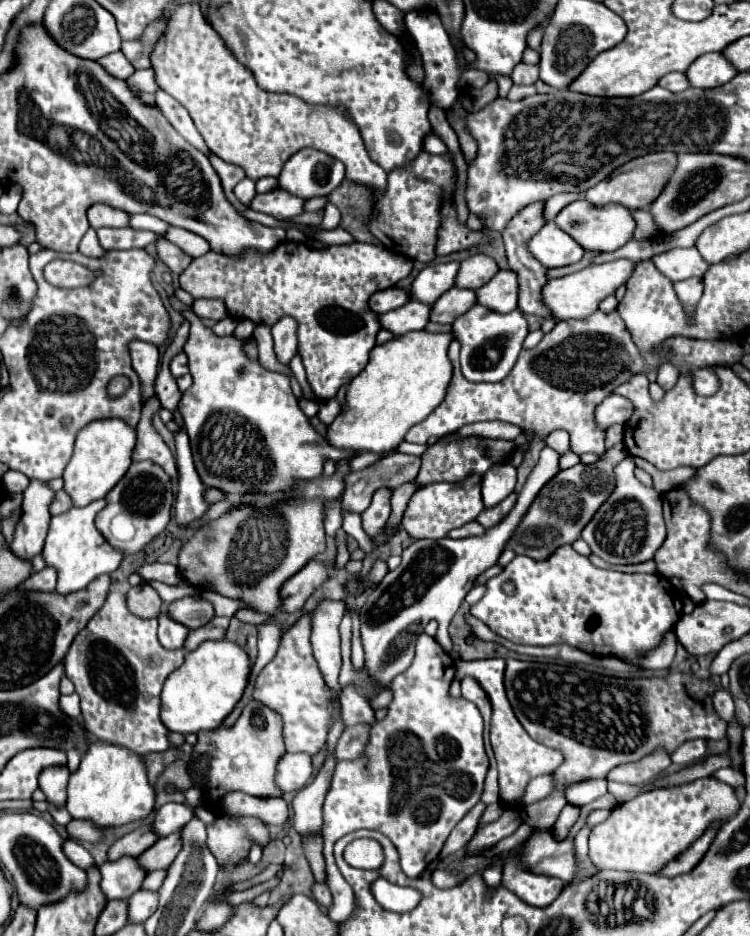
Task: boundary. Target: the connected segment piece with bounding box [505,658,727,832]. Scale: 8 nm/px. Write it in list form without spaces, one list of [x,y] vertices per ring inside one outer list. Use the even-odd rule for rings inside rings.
[[[507,660],[505,670],[505,690],[507,698],[513,706],[517,720],[523,728],[541,744],[551,744],[553,748],[565,754],[565,764],[553,772],[553,792],[543,800],[523,806],[521,820],[533,828],[533,832],[551,830],[559,812],[567,804],[565,788],[583,782],[605,778],[609,770],[619,764],[641,760],[651,752],[663,748],[667,754],[683,744],[685,740],[721,740],[725,738],[727,722],[719,718],[713,708],[713,694],[715,684],[705,678],[687,676],[681,672],[669,672],[667,676],[651,676],[651,678],[615,678],[615,676],[601,676],[595,672],[587,672],[577,666],[559,666],[559,664],[537,664],[537,662],[521,662],[521,660]]]

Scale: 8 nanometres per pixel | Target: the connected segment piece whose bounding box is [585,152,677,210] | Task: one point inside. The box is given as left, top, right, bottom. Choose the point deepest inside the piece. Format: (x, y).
(633, 185)

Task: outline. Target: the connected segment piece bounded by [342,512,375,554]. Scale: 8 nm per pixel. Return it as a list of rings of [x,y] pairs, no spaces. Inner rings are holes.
[[[345,513],[342,528],[348,535],[356,539],[363,550],[367,550],[367,554],[371,554],[375,550],[375,546],[371,546],[373,542],[369,542],[369,537],[362,529],[361,516],[359,514]]]

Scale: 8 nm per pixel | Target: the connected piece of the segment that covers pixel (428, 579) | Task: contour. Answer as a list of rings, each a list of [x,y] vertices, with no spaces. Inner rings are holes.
[[[545,446],[541,450],[537,466],[531,470],[523,490],[519,492],[517,504],[505,516],[503,522],[491,526],[483,536],[451,540],[417,540],[401,554],[401,564],[391,570],[367,596],[365,606],[359,610],[361,620],[361,644],[365,650],[365,670],[369,680],[373,682],[373,694],[363,698],[371,702],[373,696],[379,694],[381,688],[387,688],[391,680],[401,674],[411,664],[411,640],[419,636],[431,620],[439,622],[439,644],[445,652],[451,652],[453,644],[447,632],[447,626],[455,612],[459,610],[465,594],[473,588],[477,576],[481,576],[487,568],[491,568],[501,552],[505,550],[509,538],[513,536],[515,528],[519,526],[521,518],[529,510],[531,502],[539,494],[539,490],[559,472],[559,458],[561,454]]]

